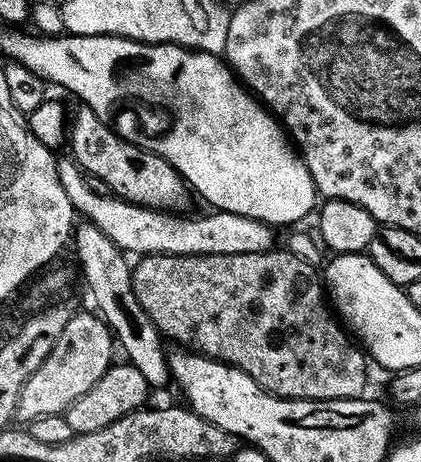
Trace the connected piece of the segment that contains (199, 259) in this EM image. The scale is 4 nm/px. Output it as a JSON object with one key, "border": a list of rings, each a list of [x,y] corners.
{"border":[[[273,247],[261,253],[250,255],[170,255],[169,253],[153,253],[144,255],[135,262],[132,270],[133,293],[137,297],[142,311],[146,313],[157,327],[161,338],[175,343],[193,353],[201,353],[203,357],[213,357],[215,361],[225,361],[227,365],[238,367],[254,383],[258,383],[267,393],[276,397],[287,397],[290,401],[333,401],[334,399],[354,399],[364,397],[364,388],[368,385],[369,358],[363,348],[355,340],[350,339],[345,326],[334,316],[321,274],[317,266],[306,263],[298,255],[288,252],[284,247]]]}

